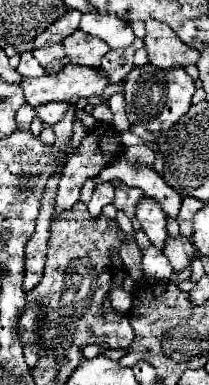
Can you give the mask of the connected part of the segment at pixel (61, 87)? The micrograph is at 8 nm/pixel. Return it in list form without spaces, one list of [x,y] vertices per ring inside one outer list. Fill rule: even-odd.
[[[66,64],[54,74],[44,74],[40,78],[22,78],[20,86],[30,106],[68,102],[76,104],[78,98],[90,98],[102,94],[108,80],[104,72],[96,74],[88,66]]]

